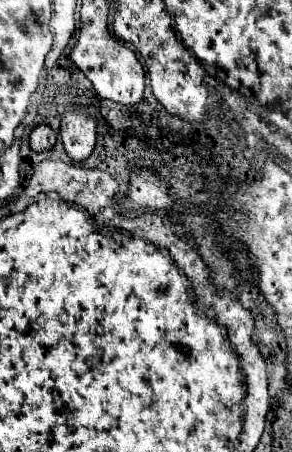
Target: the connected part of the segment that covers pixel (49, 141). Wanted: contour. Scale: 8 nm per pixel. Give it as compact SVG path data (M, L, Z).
M40 123L32 133L30 133L30 147L34 151L46 151L52 149L56 143L56 133L48 123Z

